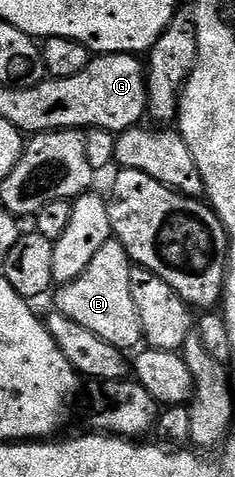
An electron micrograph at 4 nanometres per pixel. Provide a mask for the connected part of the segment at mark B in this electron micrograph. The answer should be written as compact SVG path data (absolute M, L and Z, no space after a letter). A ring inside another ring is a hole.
M117 239L104 243L85 271L75 281L57 290L57 312L72 319L72 323L80 323L80 327L92 331L92 335L100 335L100 339L104 339L104 343L112 343L112 347L123 351L137 350L144 338L138 308L136 303L132 303L132 286L128 283L131 268L130 256Z

